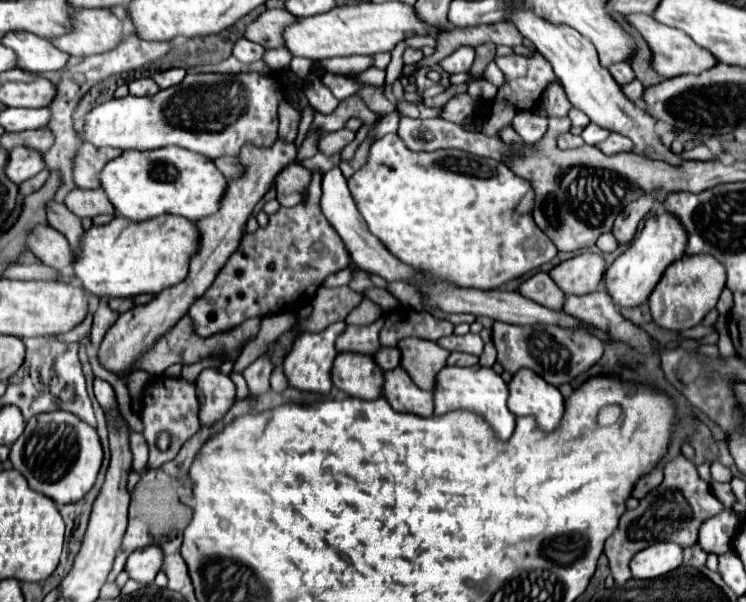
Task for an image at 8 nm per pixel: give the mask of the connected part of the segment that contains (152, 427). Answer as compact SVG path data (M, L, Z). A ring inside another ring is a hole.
M156 375L152 377L150 385L144 389L144 397L142 397L144 405L142 405L142 425L144 425L144 439L148 443L150 449L150 459L148 459L148 469L152 467L162 467L164 463L172 461L180 447L200 429L200 419L198 419L198 397L196 397L196 385L192 381L186 381L182 377L166 377L166 375ZM160 431L170 431L172 435L172 443L168 451L158 451L156 449L156 435Z

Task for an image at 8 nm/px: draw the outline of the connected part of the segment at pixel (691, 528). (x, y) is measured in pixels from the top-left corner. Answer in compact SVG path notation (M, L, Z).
M684 455L674 457L664 465L664 481L660 487L650 491L644 499L640 499L640 505L634 511L626 511L620 517L620 523L616 531L606 539L604 555L610 563L610 573L616 581L616 585L624 585L628 579L632 579L630 561L632 557L660 541L672 541L680 547L692 547L698 541L698 527L704 519L720 513L722 503L712 495L706 481L698 477L698 471L692 461L686 461Z

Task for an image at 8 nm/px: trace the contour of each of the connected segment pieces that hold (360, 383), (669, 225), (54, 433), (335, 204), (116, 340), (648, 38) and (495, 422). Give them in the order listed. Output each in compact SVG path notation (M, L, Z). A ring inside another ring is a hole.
M338 353L332 367L332 383L352 397L378 399L386 379L372 355Z
M658 213L650 217L638 237L634 237L630 249L624 251L604 273L604 287L612 301L618 307L638 307L646 303L666 267L684 257L686 241L686 231L682 223L676 221L676 217L672 217L670 213Z
M66 411L40 413L32 417L10 449L14 469L26 477L34 491L48 495L56 505L80 501L94 487L102 459L104 451L96 429Z
M338 167L330 169L322 179L322 213L326 215L326 219L332 223L332 227L338 231L338 235L346 243L356 267L366 269L370 273L378 273L386 281L408 281L408 279L414 277L412 267L406 267L404 263L400 263L394 255L390 255L386 251L386 247L372 233L368 233L366 223L364 223L362 215L358 213L358 209L352 201L352 195L348 191L348 181L346 181L346 177L342 175L342 171Z
M278 137L270 147L256 147L252 143L246 143L240 153L240 165L242 165L242 173L236 179L230 179L226 185L226 191L222 195L220 201L220 209L214 215L202 217L200 221L196 221L198 233L200 233L200 245L198 251L194 253L190 267L188 267L188 275L184 281L156 293L152 297L152 301L148 301L146 305L138 305L132 307L130 311L122 313L118 317L118 321L110 327L110 331L106 333L102 345L100 345L100 353L98 359L100 363L114 371L116 375L120 375L122 379L128 375L128 369L132 367L134 359L146 351L148 347L152 347L152 343L164 335L170 327L174 327L174 323L186 315L190 303L194 299L198 299L200 295L204 295L204 291L214 283L216 273L224 267L224 263L228 261L228 257L234 253L234 249L240 243L240 237L244 233L244 225L254 209L254 205L264 197L264 193L270 189L270 185L274 183L274 177L284 169L284 165L292 163L296 159L296 145L294 143L286 143L282 137Z
M630 15L630 17L624 17L626 19L626 23L630 25L630 27L634 27L636 31L638 31L638 35L648 43L648 47L650 47L650 51L652 51L652 69L660 75L660 77L664 77L664 79L668 79L668 77L678 77L678 75L686 75L686 73L692 73L692 75L696 75L696 73L702 73L702 71L706 71L706 69L710 69L710 67L714 67L716 65L716 59L712 57L712 53L708 53L708 51L704 51L702 47L698 47L688 35L684 35L682 31L678 31L678 29L672 29L672 27L666 27L666 25L662 25L662 23L658 23L658 21L654 21L650 15Z
M444 367L438 375L438 385L434 389L434 413L444 415L456 409L472 411L490 423L496 439L508 441L516 427L516 417L506 407L508 385L504 379L490 367Z

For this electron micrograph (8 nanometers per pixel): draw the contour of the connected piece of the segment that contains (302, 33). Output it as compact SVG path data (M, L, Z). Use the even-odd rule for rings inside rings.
M358 3L346 7L334 7L332 11L296 19L282 33L284 47L292 51L294 57L306 57L312 61L322 61L330 57L346 55L374 55L380 51L392 51L398 41L412 35L428 35L428 27L416 19L416 11L410 5L392 3Z

